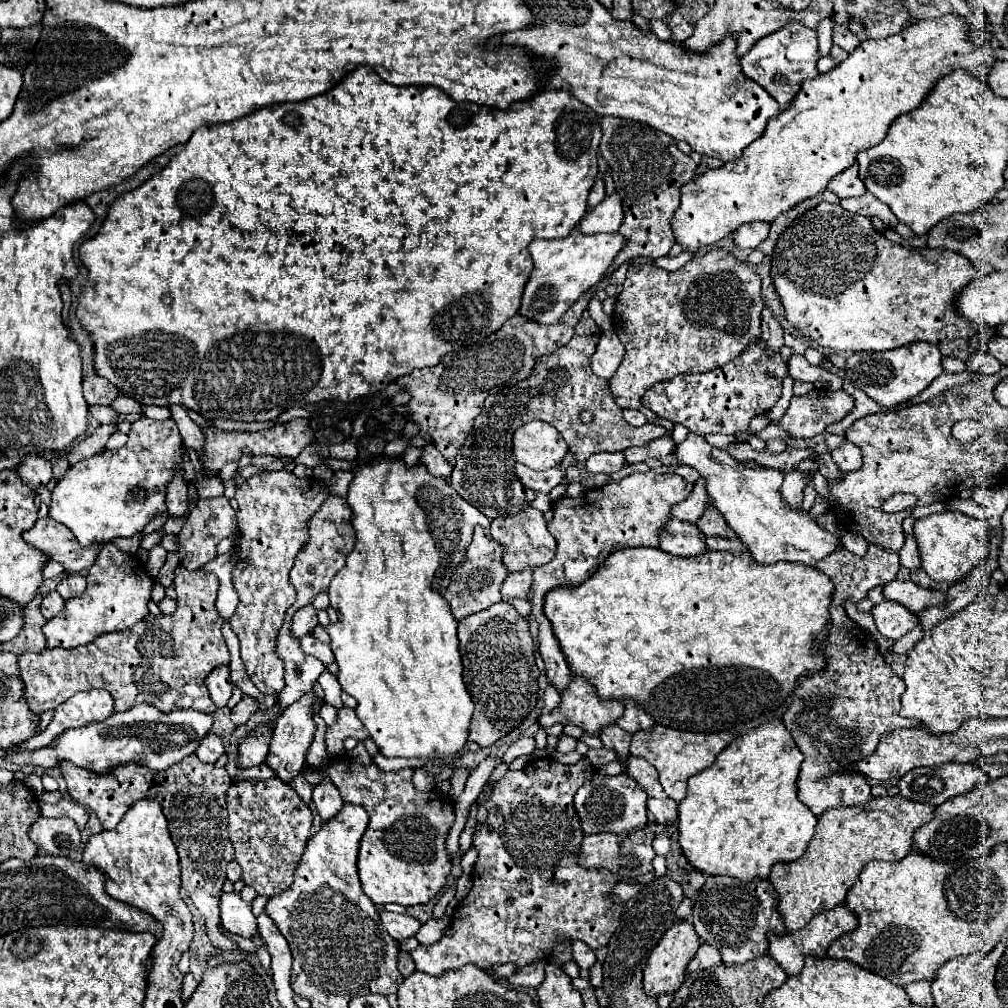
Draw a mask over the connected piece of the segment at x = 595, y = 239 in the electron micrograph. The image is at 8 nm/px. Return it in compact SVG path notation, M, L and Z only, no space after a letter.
M574 229L568 237L562 239L532 241L530 255L534 261L534 271L522 295L520 315L544 325L556 323L586 289L602 281L602 277L606 275L614 257L622 251L622 247L626 247L626 239L620 233L586 235L580 233L578 229Z

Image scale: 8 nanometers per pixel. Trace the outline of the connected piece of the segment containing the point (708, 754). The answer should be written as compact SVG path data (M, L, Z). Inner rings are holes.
M656 725L652 731L636 731L632 735L630 743L630 755L646 759L650 765L654 765L660 773L660 783L666 791L666 795L674 801L680 801L686 797L686 781L688 777L708 769L716 755L734 739L732 733L686 733L670 727Z

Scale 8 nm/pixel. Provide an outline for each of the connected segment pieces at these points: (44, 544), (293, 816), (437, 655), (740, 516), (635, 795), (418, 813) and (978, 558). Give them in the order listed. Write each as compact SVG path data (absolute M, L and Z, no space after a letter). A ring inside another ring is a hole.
M52 517L38 519L30 531L22 533L22 539L28 545L42 549L52 561L64 565L66 571L74 573L86 571L100 551L98 545L86 549L80 547L74 533L66 525L54 521Z
M278 779L268 781L240 781L232 783L226 793L226 811L228 811L228 833L234 845L234 859L242 867L242 881L258 895L278 895L286 891L294 881L294 871L302 859L306 839L310 837L312 827L312 811L310 807L298 797L298 793Z
M382 457L354 469L346 501L352 507L356 545L344 569L332 579L332 591L328 589L330 605L338 611L338 621L324 627L332 639L330 647L340 667L338 681L358 701L356 715L384 757L424 757L448 763L468 743L474 703L462 681L456 637L458 621L450 613L442 593L456 563L462 561L470 545L472 529L476 525L490 527L492 519L466 503L446 479L430 475L424 465L408 469L402 457Z
M690 433L680 445L676 445L678 461L692 465L700 475L706 477L706 491L714 501L716 509L724 515L732 531L746 545L752 559L760 565L772 565L778 561L794 561L816 567L820 559L830 555L840 543L832 533L818 527L808 513L792 511L782 503L780 485L784 473L778 469L748 469L726 451L712 447L704 437Z
M596 773L590 781L586 781L574 797L574 807L582 825L584 833L620 833L620 837L626 837L632 829L638 829L648 823L646 819L646 793L640 789L640 785L620 773L620 775L604 775Z
M348 755L330 757L330 761L324 765L324 775L334 781L338 791L342 793L342 799L348 803L356 803L366 807L370 815L370 823L366 833L360 841L360 853L358 853L358 875L362 881L362 891L380 907L386 903L400 903L400 905L422 905L428 903L438 891L444 889L446 877L452 869L452 861L446 853L444 841L446 833L454 823L454 805L450 797L442 797L436 791L432 793L418 793L412 785L412 769L400 769L400 771L380 771L376 765L362 767L354 763Z
M944 511L916 519L914 539L918 543L922 569L934 581L944 583L956 583L958 579L962 579L972 567L984 563L990 551L990 535L986 529L986 521L962 515L958 511Z

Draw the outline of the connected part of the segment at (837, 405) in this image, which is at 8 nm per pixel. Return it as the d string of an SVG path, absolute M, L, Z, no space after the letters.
M830 387L812 389L808 395L792 397L780 421L770 421L778 425L794 439L812 439L832 423L842 421L854 409L854 399L846 391L832 391Z

